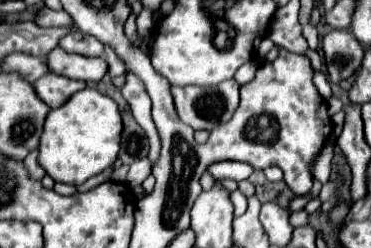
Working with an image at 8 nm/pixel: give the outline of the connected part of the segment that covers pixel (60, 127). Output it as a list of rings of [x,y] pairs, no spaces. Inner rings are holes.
[[[97,89],[77,91],[65,105],[51,111],[39,143],[39,163],[55,181],[83,185],[89,177],[109,169],[121,151],[123,119],[117,103]]]

